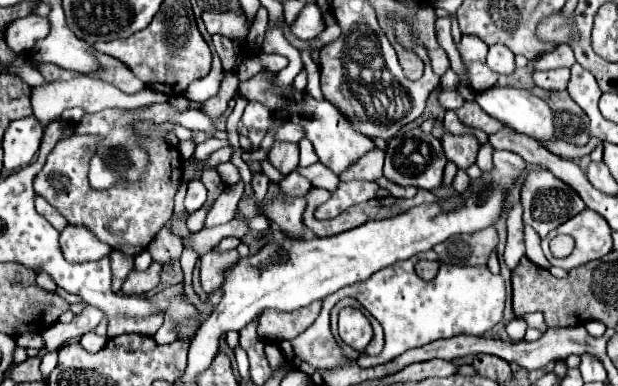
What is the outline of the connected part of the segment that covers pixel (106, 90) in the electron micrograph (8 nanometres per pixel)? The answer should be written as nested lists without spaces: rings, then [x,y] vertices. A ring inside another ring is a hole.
[[[76,75],[68,81],[54,81],[42,87],[32,87],[32,109],[34,109],[34,117],[38,119],[38,123],[42,125],[42,131],[46,131],[46,127],[60,119],[62,111],[68,107],[80,107],[86,113],[94,113],[94,111],[102,111],[106,107],[118,107],[118,109],[138,109],[150,103],[162,103],[168,101],[170,97],[152,89],[144,89],[142,93],[136,95],[118,95],[118,89],[106,81],[100,81],[96,77],[90,75]]]

